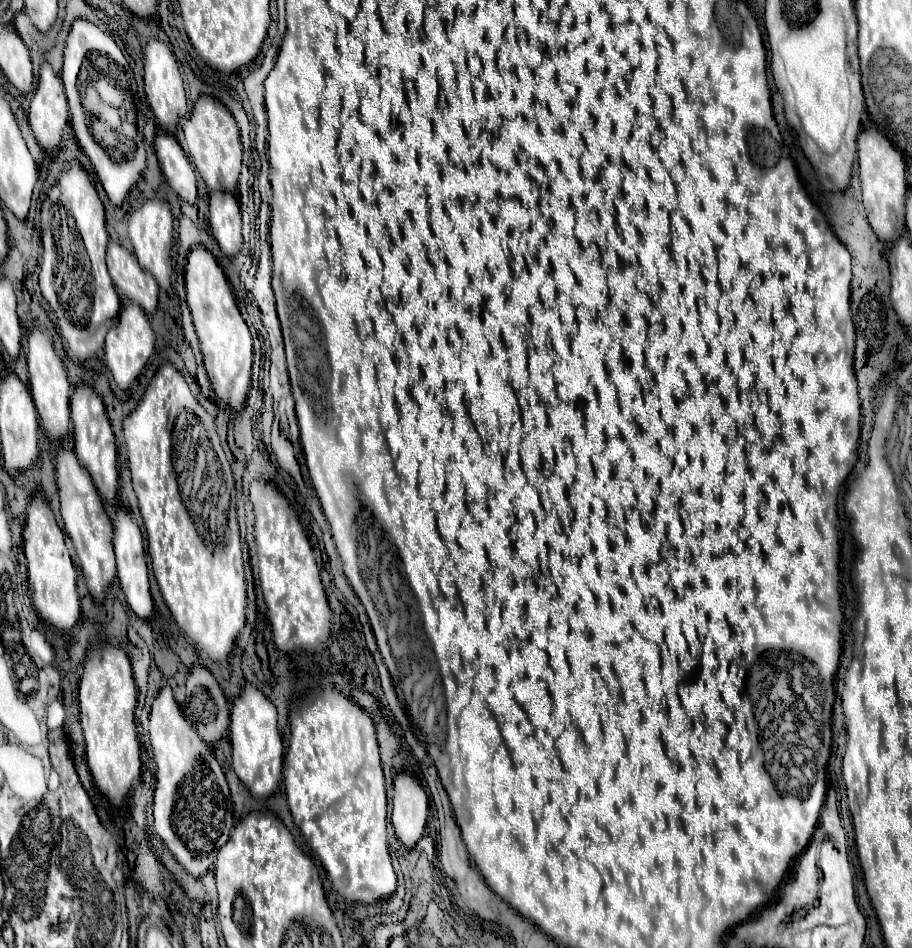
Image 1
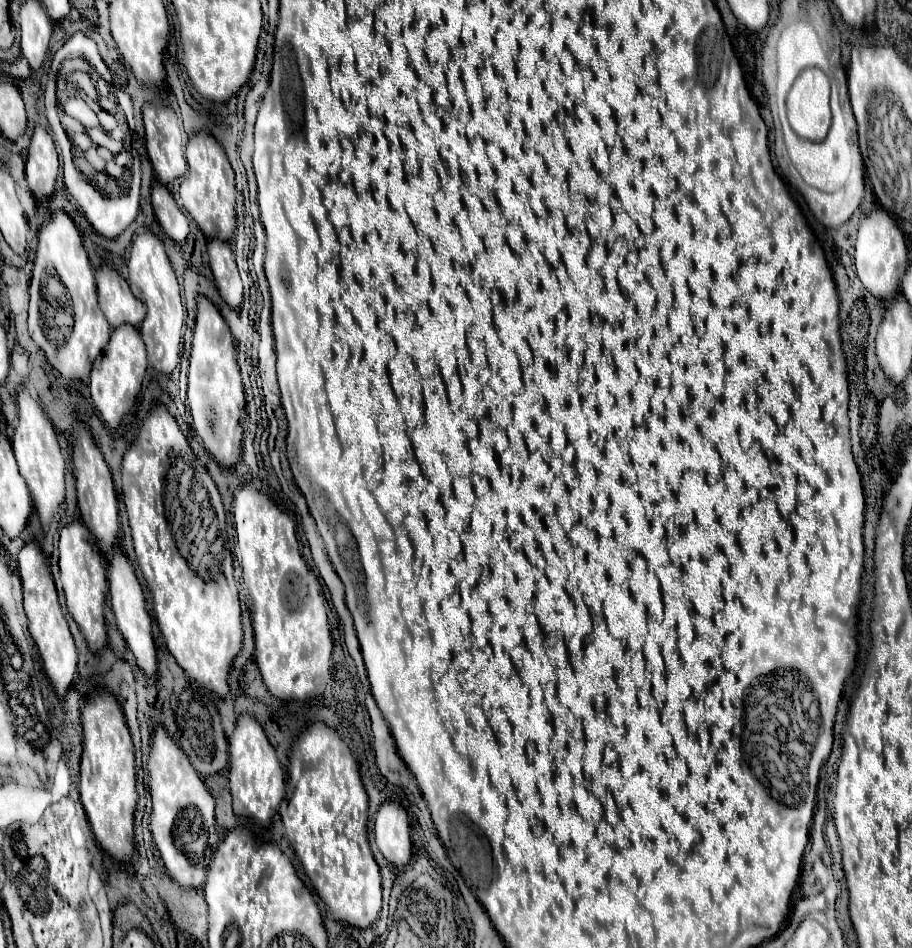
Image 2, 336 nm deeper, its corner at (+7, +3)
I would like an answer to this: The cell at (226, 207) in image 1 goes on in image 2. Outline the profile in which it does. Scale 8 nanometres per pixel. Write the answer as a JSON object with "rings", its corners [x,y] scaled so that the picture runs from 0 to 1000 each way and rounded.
{"rings":[[[231,252],[227,258],[227,265],[229,265],[229,280],[236,292],[236,301],[245,318],[253,326],[260,326],[262,320],[266,318],[266,301],[258,280],[258,269],[253,258],[240,252]]]}

